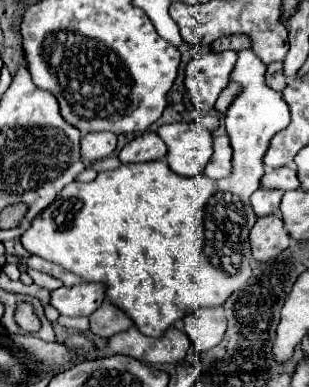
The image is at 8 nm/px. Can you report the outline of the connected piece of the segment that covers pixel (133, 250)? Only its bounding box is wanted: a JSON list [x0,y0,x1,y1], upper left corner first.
[22,50,290,338]

